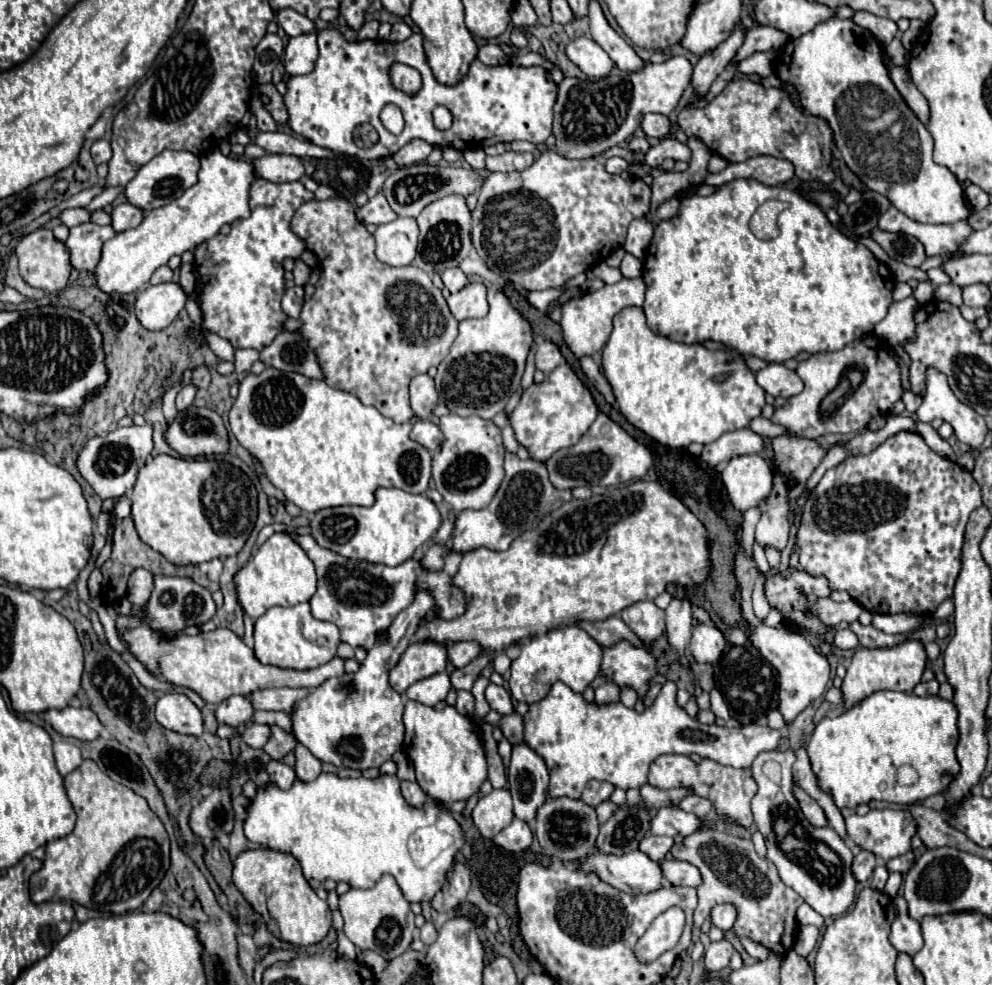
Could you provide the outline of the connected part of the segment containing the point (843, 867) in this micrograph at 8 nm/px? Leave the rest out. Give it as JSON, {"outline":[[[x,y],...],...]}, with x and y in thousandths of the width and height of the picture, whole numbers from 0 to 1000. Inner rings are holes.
{"outline":[[[791,761],[787,765],[783,763],[769,763],[761,770],[757,784],[763,794],[763,804],[757,812],[757,822],[763,841],[773,853],[773,871],[783,879],[787,893],[799,902],[822,926],[828,930],[848,930],[860,920],[862,908],[864,908],[864,893],[858,885],[860,867],[856,859],[844,849],[840,841],[822,841],[818,839],[797,800],[799,800],[799,780],[801,765],[799,761]],[[785,774],[787,788],[775,782],[775,776]]]}

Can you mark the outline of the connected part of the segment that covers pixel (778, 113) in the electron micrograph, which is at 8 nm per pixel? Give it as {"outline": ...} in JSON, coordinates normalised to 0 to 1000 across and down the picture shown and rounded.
{"outline":[[[737,81],[713,110],[689,110],[682,124],[693,138],[703,138],[719,156],[733,164],[749,164],[757,158],[771,156],[795,162],[807,185],[822,183],[826,187],[838,187],[842,183],[842,175],[838,173],[838,132],[830,130],[830,124],[826,122],[814,122],[807,118],[805,110],[799,108],[797,97],[787,89],[773,89],[757,81]]]}

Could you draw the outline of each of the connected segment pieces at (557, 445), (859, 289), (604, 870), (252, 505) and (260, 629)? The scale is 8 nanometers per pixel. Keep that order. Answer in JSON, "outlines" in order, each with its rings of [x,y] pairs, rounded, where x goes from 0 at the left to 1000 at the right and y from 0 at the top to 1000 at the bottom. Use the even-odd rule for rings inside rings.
{"outlines":[[[[570,368],[555,378],[555,386],[547,386],[545,390],[535,390],[527,398],[523,410],[513,422],[513,428],[515,435],[519,437],[521,449],[527,455],[531,455],[533,463],[537,467],[549,469],[553,467],[553,463],[557,463],[557,459],[582,451],[582,447],[594,437],[602,420],[604,416],[596,398],[584,386],[578,374]]],[[[739,183],[735,187],[729,187],[723,195],[717,199],[695,199],[686,203],[684,219],[678,223],[664,223],[660,227],[660,240],[656,244],[656,250],[652,252],[650,258],[650,268],[648,268],[648,284],[652,290],[650,296],[650,321],[654,327],[654,333],[658,337],[664,337],[676,345],[693,347],[693,349],[705,349],[709,345],[725,345],[735,353],[741,353],[745,359],[759,359],[763,363],[769,363],[771,368],[791,368],[795,363],[801,363],[805,357],[816,357],[824,359],[830,355],[848,355],[852,349],[860,347],[864,341],[874,339],[882,333],[884,327],[888,327],[894,319],[894,313],[898,309],[898,296],[900,296],[900,280],[892,268],[888,268],[878,254],[874,254],[868,246],[862,246],[854,242],[846,231],[842,231],[830,217],[826,209],[820,205],[814,205],[807,201],[803,195],[797,195],[793,191],[777,191],[771,189],[763,183]],[[773,203],[787,203],[793,205],[795,211],[789,215],[791,221],[785,221],[785,231],[787,238],[779,244],[765,244],[757,238],[755,234],[755,213],[763,213],[765,207]]],[[[572,808],[551,810],[539,828],[539,851],[553,869],[564,871],[566,875],[582,873],[586,875],[588,885],[598,885],[608,895],[634,908],[652,908],[652,906],[662,904],[666,897],[670,897],[664,877],[658,875],[654,869],[650,869],[646,863],[638,863],[626,869],[606,865],[600,859],[602,845],[604,845],[602,824],[598,818],[590,816],[588,812],[574,812]]],[[[160,461],[138,481],[132,524],[142,548],[162,560],[172,573],[186,575],[211,571],[215,566],[225,569],[247,554],[259,530],[259,497],[253,485],[231,469],[223,467],[221,475],[217,465],[174,465],[170,461]]],[[[309,611],[291,617],[287,615],[271,617],[257,631],[257,666],[263,674],[295,678],[295,680],[314,680],[338,668],[342,652],[344,652],[342,638],[336,631],[326,631],[316,627]]]]}

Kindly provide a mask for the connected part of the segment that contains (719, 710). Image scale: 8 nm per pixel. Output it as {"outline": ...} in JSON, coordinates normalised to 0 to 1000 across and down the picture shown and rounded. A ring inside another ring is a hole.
{"outline":[[[720,698],[716,703],[716,720],[723,729],[733,730],[736,729],[736,721],[729,709],[729,705]]]}

